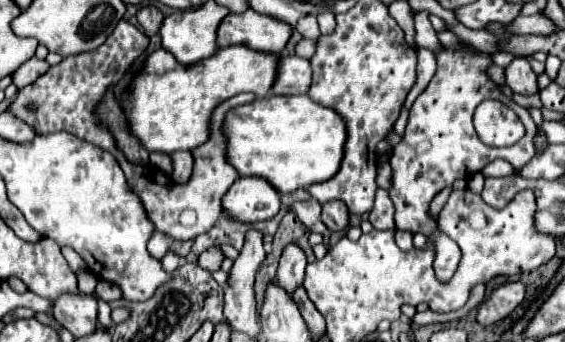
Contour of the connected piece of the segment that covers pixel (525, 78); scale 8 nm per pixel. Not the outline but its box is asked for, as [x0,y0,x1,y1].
[505,56,537,94]

